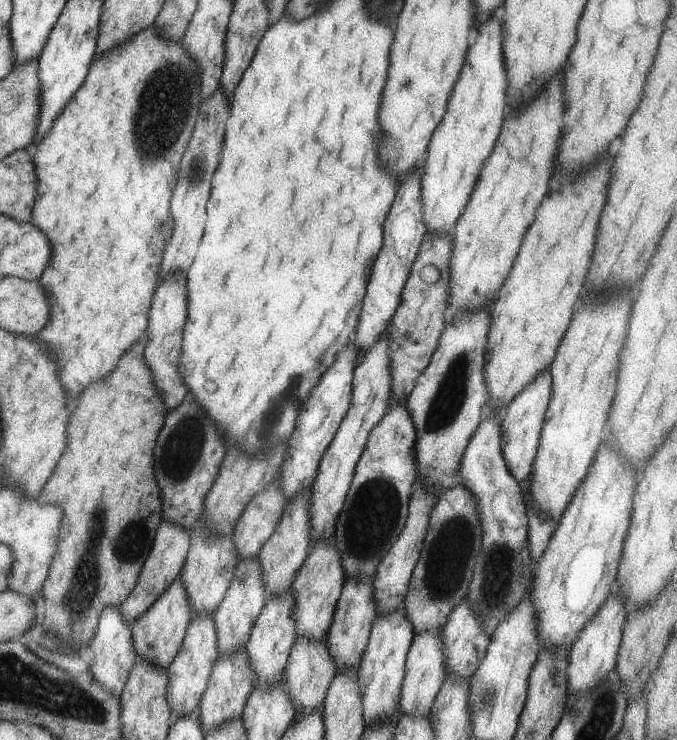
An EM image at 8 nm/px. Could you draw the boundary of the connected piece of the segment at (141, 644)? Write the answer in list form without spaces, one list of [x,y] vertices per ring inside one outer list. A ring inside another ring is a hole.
[[[177,576],[164,589],[161,596],[158,596],[158,599],[154,600],[153,604],[132,624],[131,636],[137,656],[152,661],[162,669],[167,668],[179,650],[185,629],[191,618],[188,598],[180,578]]]

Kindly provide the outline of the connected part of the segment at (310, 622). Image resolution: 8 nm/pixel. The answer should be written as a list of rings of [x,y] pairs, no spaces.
[[[333,532],[331,537],[311,544],[302,566],[298,568],[290,584],[290,594],[294,598],[292,610],[295,621],[294,631],[297,637],[308,637],[314,641],[326,638],[344,580],[345,574],[340,563],[340,554],[336,549]]]

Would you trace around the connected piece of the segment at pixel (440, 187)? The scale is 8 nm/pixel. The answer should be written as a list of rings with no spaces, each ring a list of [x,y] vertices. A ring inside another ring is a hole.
[[[500,7],[492,13],[481,28],[477,26],[475,29],[473,33],[475,34],[475,44],[466,50],[457,82],[453,85],[446,102],[445,114],[430,136],[420,176],[420,203],[427,233],[449,232],[451,234],[452,226],[461,216],[470,194],[473,192],[473,185],[479,176],[483,161],[489,156],[497,140],[501,122],[503,122],[503,108],[505,108],[503,100],[506,100],[503,94],[506,74],[501,52],[501,18]]]

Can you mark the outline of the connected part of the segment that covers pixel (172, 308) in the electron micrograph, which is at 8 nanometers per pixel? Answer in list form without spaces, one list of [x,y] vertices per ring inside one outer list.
[[[185,272],[170,273],[159,280],[157,288],[154,290],[151,304],[148,310],[148,321],[144,330],[147,337],[147,344],[143,347],[143,360],[149,367],[151,378],[159,396],[165,404],[165,410],[175,408],[183,396],[185,388],[181,378],[177,376],[177,358],[181,354],[181,330],[185,322],[185,312],[187,312],[187,298],[185,298]]]

